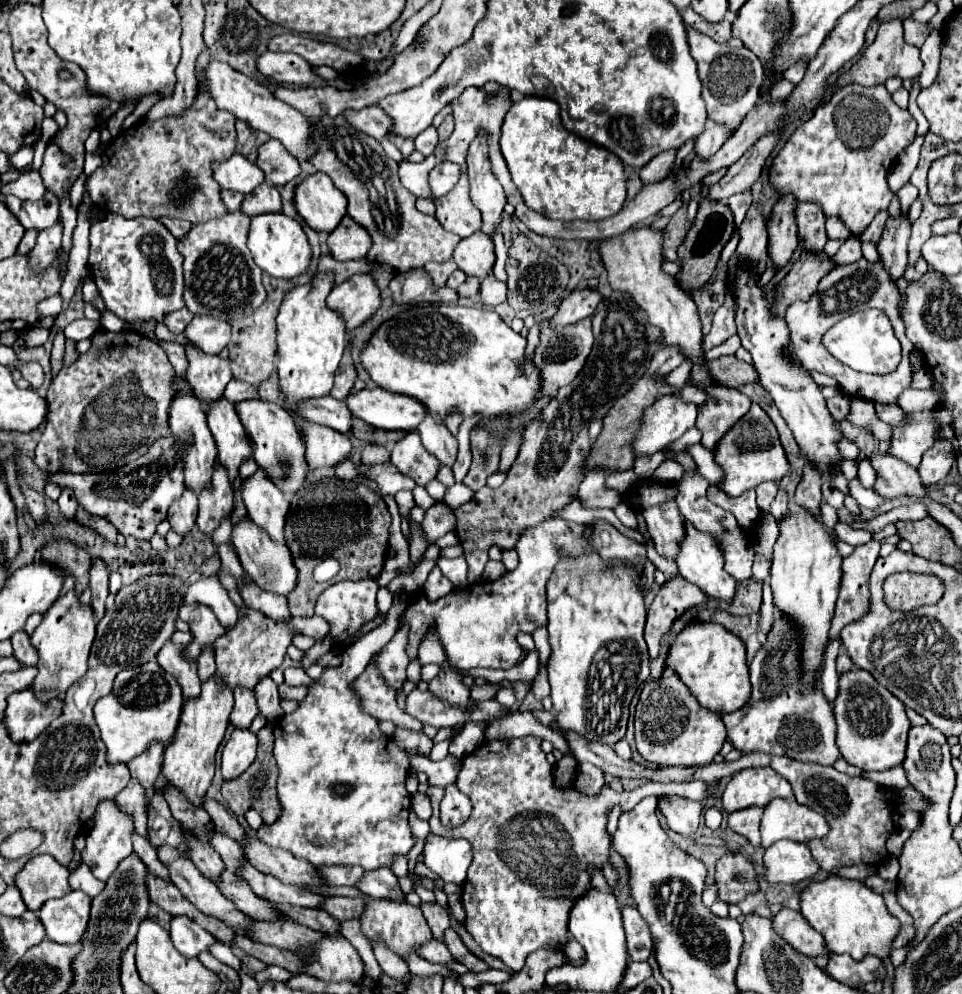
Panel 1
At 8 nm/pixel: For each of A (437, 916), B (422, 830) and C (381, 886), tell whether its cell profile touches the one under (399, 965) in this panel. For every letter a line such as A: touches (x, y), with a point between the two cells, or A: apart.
A: apart
B: apart
C: apart

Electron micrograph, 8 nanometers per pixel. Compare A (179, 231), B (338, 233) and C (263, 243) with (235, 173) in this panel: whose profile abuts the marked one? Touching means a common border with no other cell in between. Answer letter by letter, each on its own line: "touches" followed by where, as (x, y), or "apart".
A: apart
B: apart
C: apart

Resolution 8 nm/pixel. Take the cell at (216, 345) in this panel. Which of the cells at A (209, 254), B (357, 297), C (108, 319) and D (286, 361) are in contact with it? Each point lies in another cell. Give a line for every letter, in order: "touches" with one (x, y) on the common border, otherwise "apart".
A: touches (214, 318)
B: apart
C: apart
D: apart

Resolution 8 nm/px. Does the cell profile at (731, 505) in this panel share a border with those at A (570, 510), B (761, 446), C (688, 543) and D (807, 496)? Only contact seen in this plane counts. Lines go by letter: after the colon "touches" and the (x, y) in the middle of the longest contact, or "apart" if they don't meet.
A: apart
B: touches (732, 495)
C: apart
D: apart

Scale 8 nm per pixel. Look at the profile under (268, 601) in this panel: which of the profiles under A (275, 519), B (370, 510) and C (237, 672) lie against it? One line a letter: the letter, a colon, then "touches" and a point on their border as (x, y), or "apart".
A: apart
B: touches (288, 607)
C: touches (268, 617)

